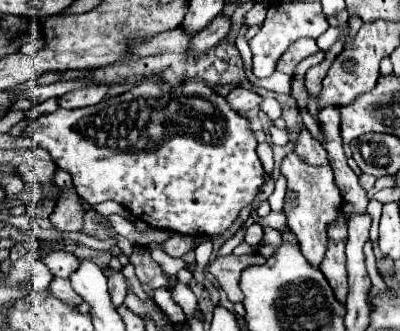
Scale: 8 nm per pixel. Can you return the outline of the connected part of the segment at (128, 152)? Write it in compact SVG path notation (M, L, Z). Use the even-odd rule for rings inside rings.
M144 81L92 107L58 109L38 115L38 119L24 129L24 135L36 139L38 145L50 153L52 161L72 175L80 197L92 207L102 201L116 201L154 229L192 237L224 233L236 221L238 213L252 203L264 175L250 123L244 115L232 111L224 97L204 81L188 81L178 87Z

